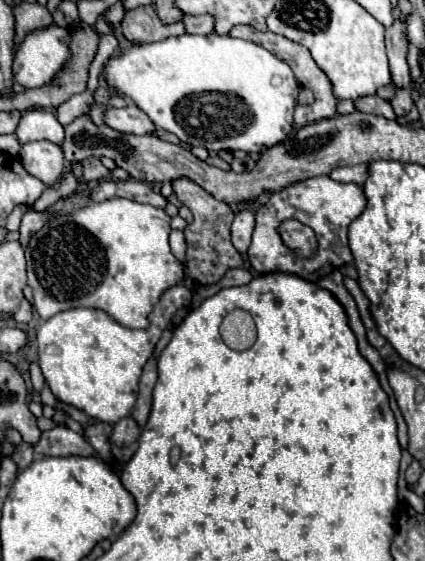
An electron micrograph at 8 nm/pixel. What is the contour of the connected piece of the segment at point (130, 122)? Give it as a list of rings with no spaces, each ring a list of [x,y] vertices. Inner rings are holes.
[[[130,103],[124,109],[108,109],[106,125],[110,125],[112,129],[116,129],[120,133],[158,137],[156,135],[156,125],[136,103]]]

